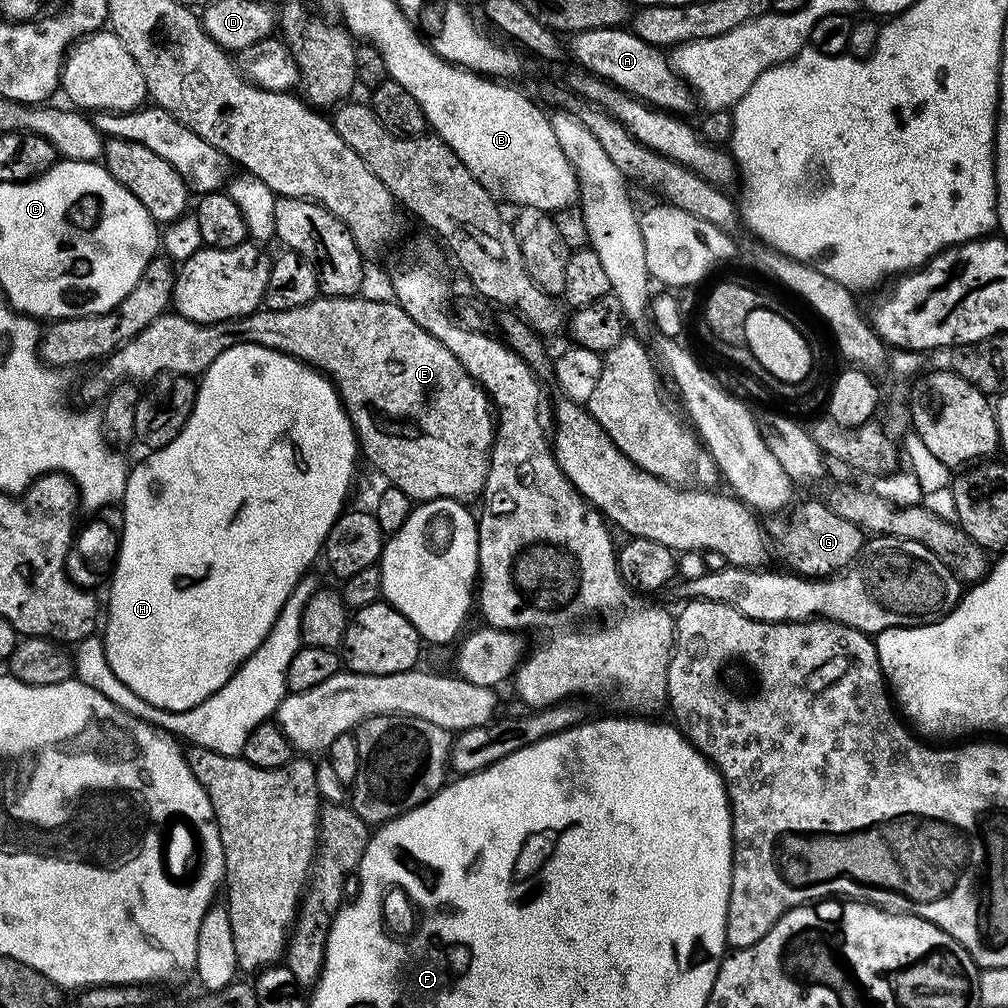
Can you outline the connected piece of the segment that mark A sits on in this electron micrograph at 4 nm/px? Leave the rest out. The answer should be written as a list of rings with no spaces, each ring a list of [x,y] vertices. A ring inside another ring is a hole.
[[[627,27],[598,28],[571,33],[566,40],[566,52],[569,57],[573,56],[580,63],[577,65],[583,71],[591,72],[593,76],[601,76],[603,80],[615,85],[616,88],[621,88],[622,91],[638,97],[639,100],[643,100],[645,104],[651,104],[654,108],[673,114],[688,114],[684,112],[690,111],[692,104],[694,105],[694,93],[692,89],[672,69],[669,59],[665,55],[663,57],[657,47],[648,44]]]

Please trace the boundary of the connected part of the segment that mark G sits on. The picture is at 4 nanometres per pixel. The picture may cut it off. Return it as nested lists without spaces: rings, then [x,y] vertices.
[[[823,499],[806,501],[805,504],[793,514],[792,520],[776,519],[780,518],[769,519],[772,521],[767,521],[766,524],[766,532],[770,537],[771,543],[774,545],[775,555],[777,552],[777,554],[789,564],[787,567],[791,569],[793,573],[805,578],[831,578],[837,575],[841,570],[847,568],[864,548],[866,539],[864,529],[859,528],[854,522],[846,522],[846,518],[834,514],[834,510],[829,508]]]

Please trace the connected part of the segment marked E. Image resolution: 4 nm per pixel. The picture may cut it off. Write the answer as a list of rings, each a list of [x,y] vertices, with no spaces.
[[[323,294],[316,299],[306,302],[306,306],[294,306],[290,310],[270,310],[261,307],[255,312],[251,312],[249,316],[239,316],[233,320],[223,320],[222,322],[214,322],[213,324],[199,324],[198,322],[190,322],[190,318],[182,318],[175,314],[165,314],[154,318],[154,322],[150,322],[150,326],[146,326],[146,330],[142,330],[133,340],[127,340],[125,344],[117,348],[111,356],[107,357],[99,365],[100,376],[92,376],[88,380],[88,388],[92,392],[107,393],[109,387],[113,384],[122,384],[125,382],[141,382],[140,380],[148,380],[151,376],[156,376],[159,372],[172,372],[176,376],[187,376],[189,378],[199,377],[207,372],[208,368],[214,362],[214,358],[218,358],[218,354],[222,354],[231,348],[241,346],[251,346],[254,348],[273,348],[275,352],[281,352],[287,356],[293,356],[296,360],[302,360],[305,364],[311,366],[317,373],[323,374],[327,379],[336,385],[336,392],[340,395],[341,402],[348,412],[348,417],[352,423],[352,428],[356,431],[356,439],[358,441],[359,451],[373,464],[375,471],[383,476],[385,481],[391,487],[402,490],[402,494],[409,496],[413,502],[423,502],[425,500],[459,500],[461,502],[471,501],[471,496],[479,497],[484,490],[484,483],[488,477],[488,464],[492,461],[492,444],[496,440],[496,417],[489,396],[485,394],[484,387],[470,376],[466,370],[466,366],[462,366],[462,362],[458,362],[458,358],[454,358],[454,354],[450,354],[450,350],[446,350],[446,346],[442,346],[442,342],[438,342],[438,338],[434,338],[426,330],[422,330],[422,326],[418,326],[418,322],[414,322],[414,318],[410,318],[410,314],[406,314],[406,310],[401,308],[399,304],[388,300],[363,300],[363,295],[354,296],[325,296]]]

